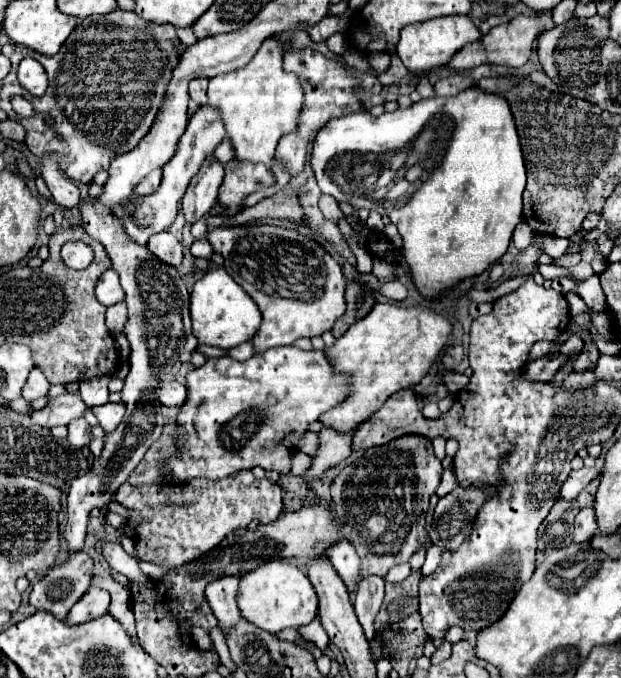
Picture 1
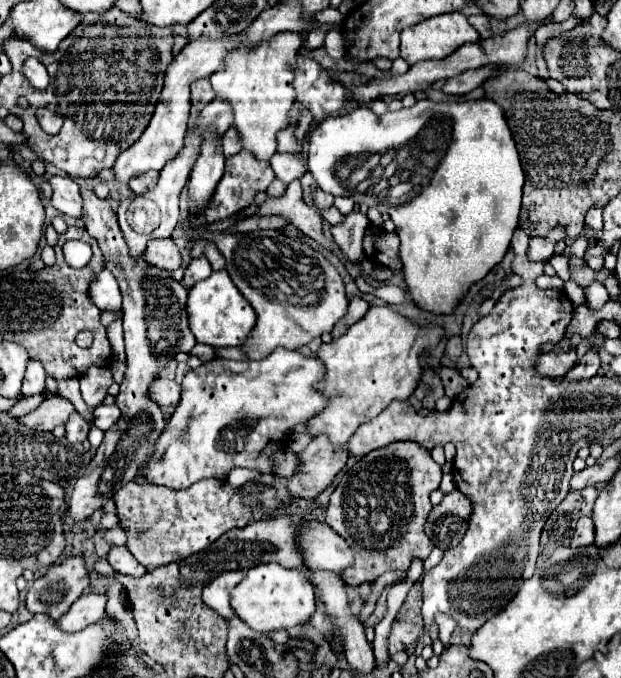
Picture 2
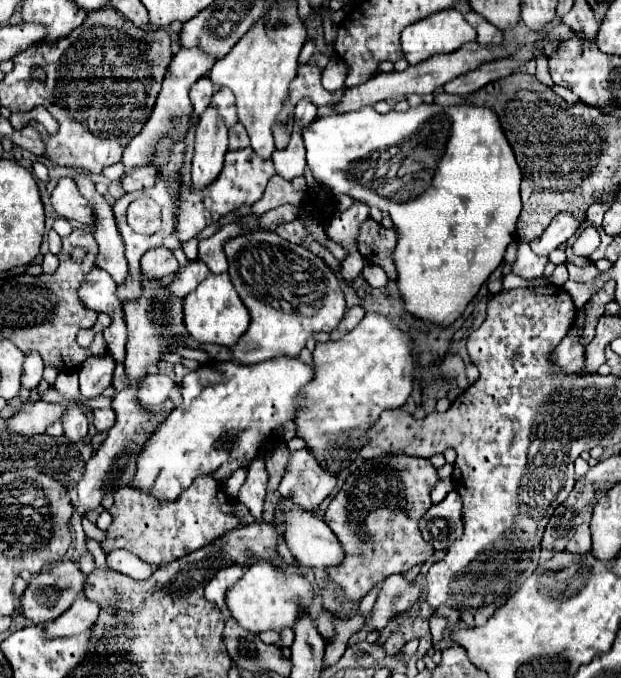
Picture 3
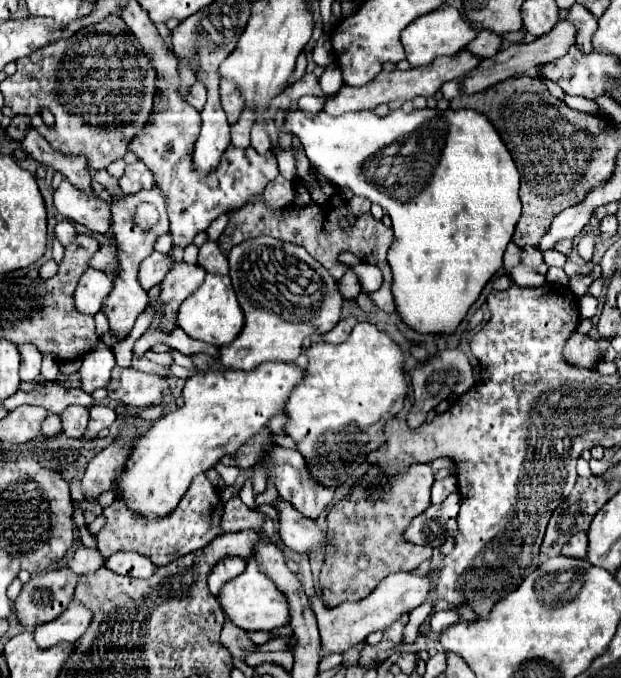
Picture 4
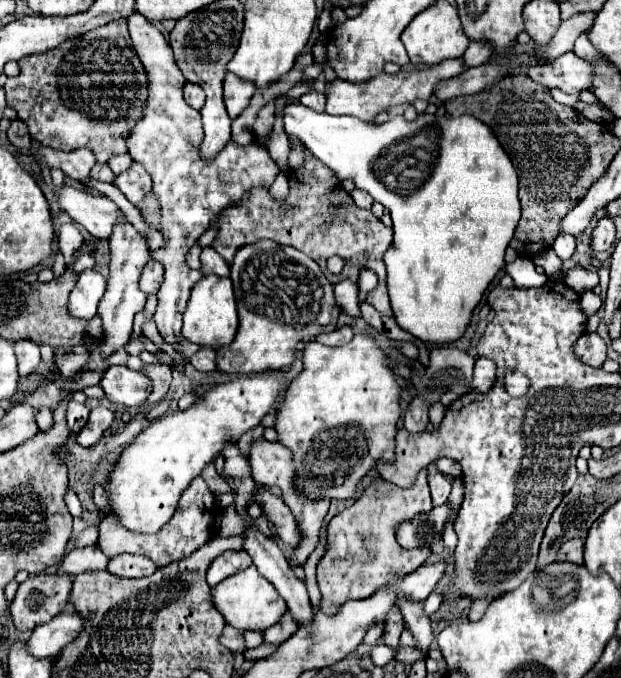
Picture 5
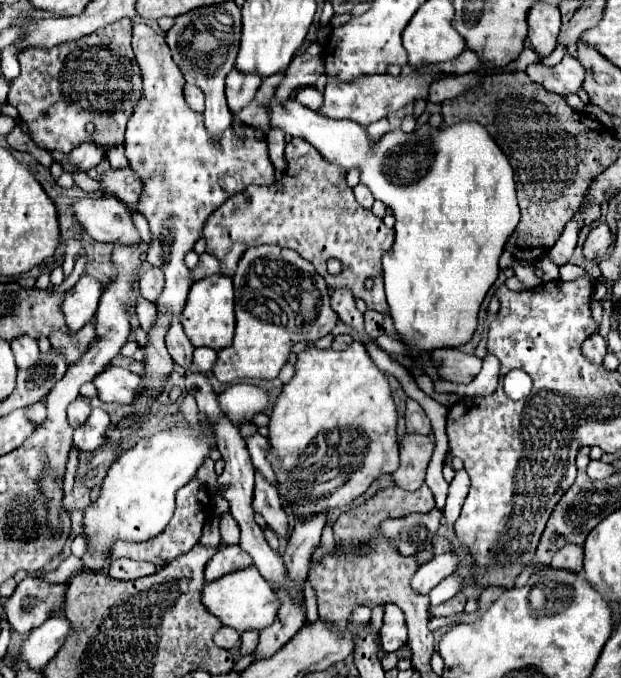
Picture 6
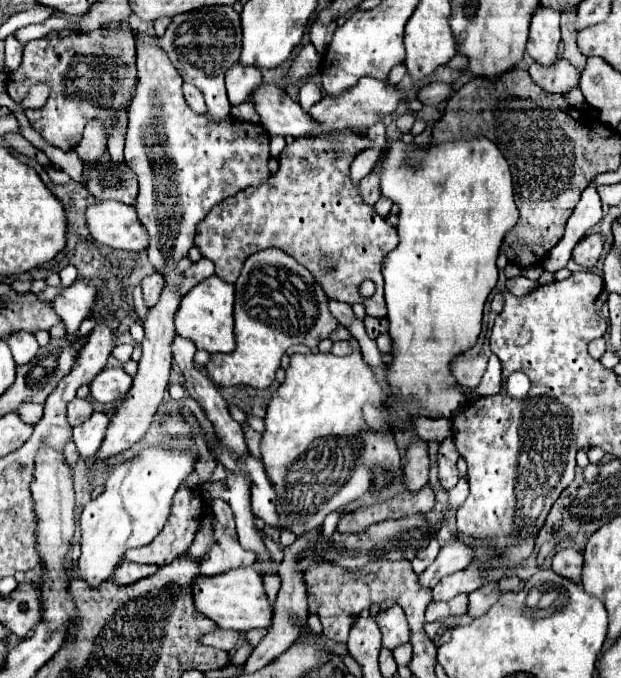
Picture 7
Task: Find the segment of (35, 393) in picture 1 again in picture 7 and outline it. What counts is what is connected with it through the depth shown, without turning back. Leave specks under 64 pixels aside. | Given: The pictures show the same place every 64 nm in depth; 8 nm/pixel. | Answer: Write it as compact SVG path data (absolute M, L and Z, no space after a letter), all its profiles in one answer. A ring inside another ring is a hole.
M12 332L12 336L8 336L6 342L12 350L16 364L28 364L30 360L36 358L36 352L40 348L34 334L30 332Z

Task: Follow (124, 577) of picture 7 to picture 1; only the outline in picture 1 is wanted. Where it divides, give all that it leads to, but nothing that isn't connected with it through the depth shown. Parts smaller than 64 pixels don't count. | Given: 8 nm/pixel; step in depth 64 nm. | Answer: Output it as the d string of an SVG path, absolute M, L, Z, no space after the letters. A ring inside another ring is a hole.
M112 542L112 544L106 544L104 546L104 558L106 562L120 574L124 574L126 578L130 580L136 580L136 582L146 582L146 576L144 572L140 570L138 566L138 560L132 558L120 542Z

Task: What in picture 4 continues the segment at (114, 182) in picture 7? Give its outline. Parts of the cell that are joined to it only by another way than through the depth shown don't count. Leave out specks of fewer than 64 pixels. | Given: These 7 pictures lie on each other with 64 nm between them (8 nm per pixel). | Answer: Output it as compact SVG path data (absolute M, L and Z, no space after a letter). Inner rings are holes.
M132 162L126 166L126 172L120 178L120 188L124 194L136 194L140 190L154 188L152 172L144 166L144 162Z

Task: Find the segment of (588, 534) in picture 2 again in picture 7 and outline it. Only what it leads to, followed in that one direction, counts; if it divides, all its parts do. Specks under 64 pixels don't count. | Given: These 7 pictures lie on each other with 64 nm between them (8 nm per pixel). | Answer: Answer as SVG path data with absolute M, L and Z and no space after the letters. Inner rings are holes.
M562 548L552 560L552 570L572 582L580 582L582 576L582 554L574 548Z

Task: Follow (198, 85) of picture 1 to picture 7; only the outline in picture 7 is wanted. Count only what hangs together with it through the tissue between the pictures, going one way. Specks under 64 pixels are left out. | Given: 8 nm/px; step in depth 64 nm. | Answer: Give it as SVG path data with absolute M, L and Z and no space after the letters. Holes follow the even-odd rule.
M184 84L182 90L184 90L184 98L186 98L188 106L190 106L196 114L206 114L206 104L204 104L202 92L200 92L196 86L192 86L192 84Z

